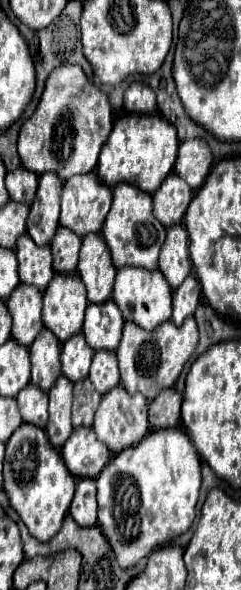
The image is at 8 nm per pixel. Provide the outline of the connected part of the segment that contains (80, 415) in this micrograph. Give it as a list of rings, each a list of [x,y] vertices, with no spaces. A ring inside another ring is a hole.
[[[89,379],[73,383],[73,427],[91,427],[99,401],[101,395],[93,389]]]

